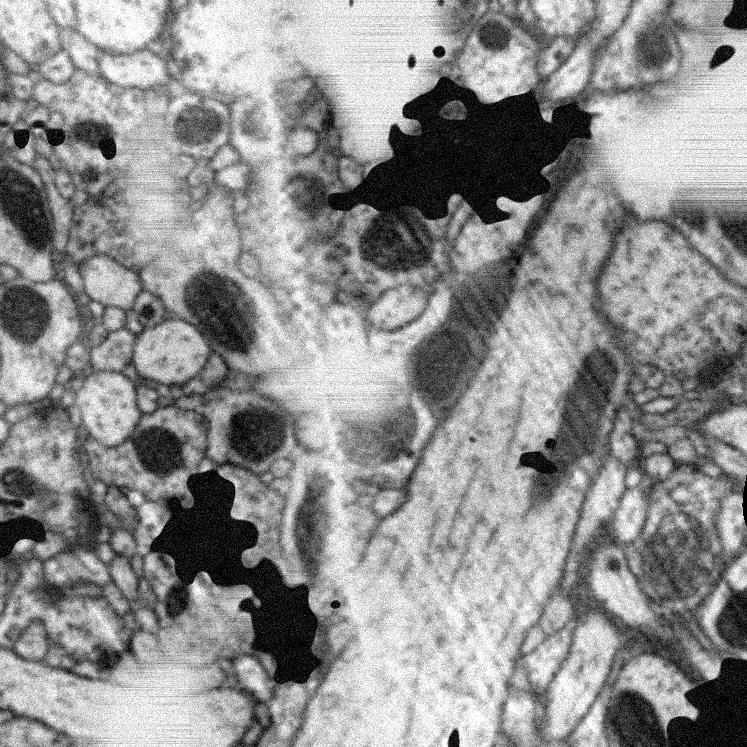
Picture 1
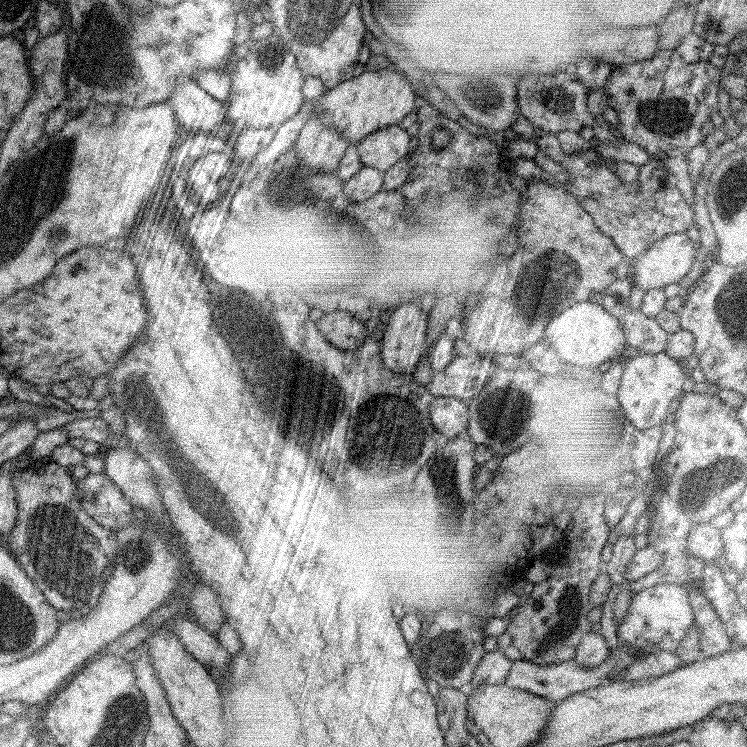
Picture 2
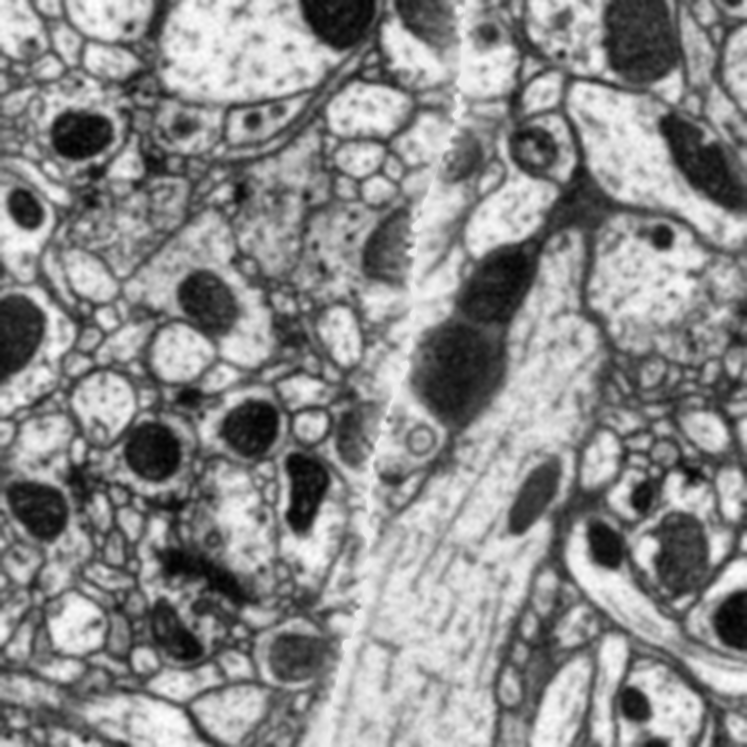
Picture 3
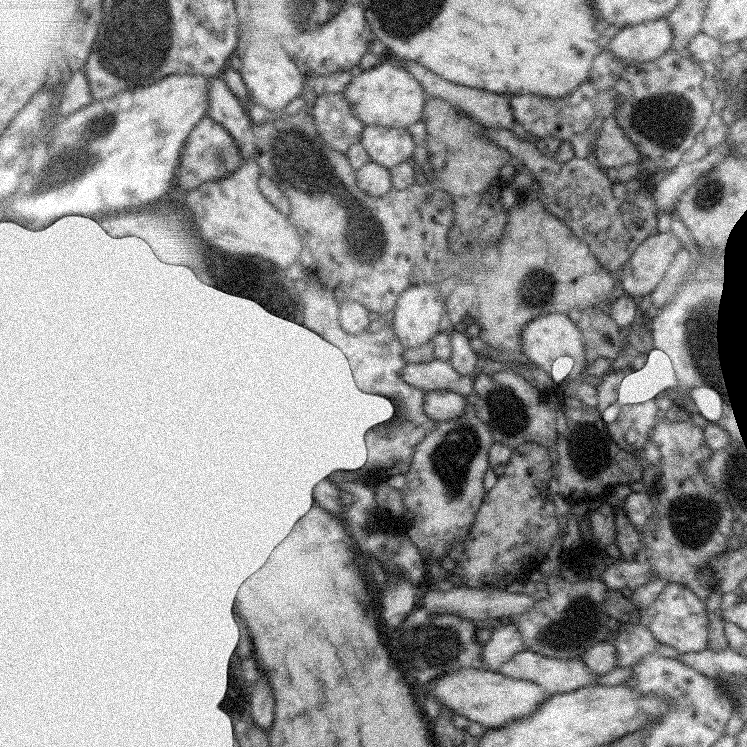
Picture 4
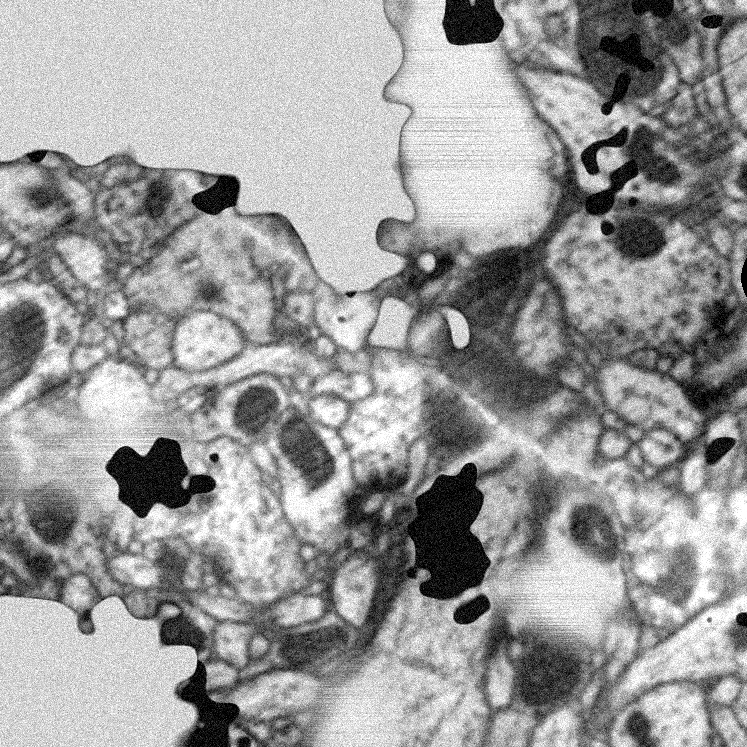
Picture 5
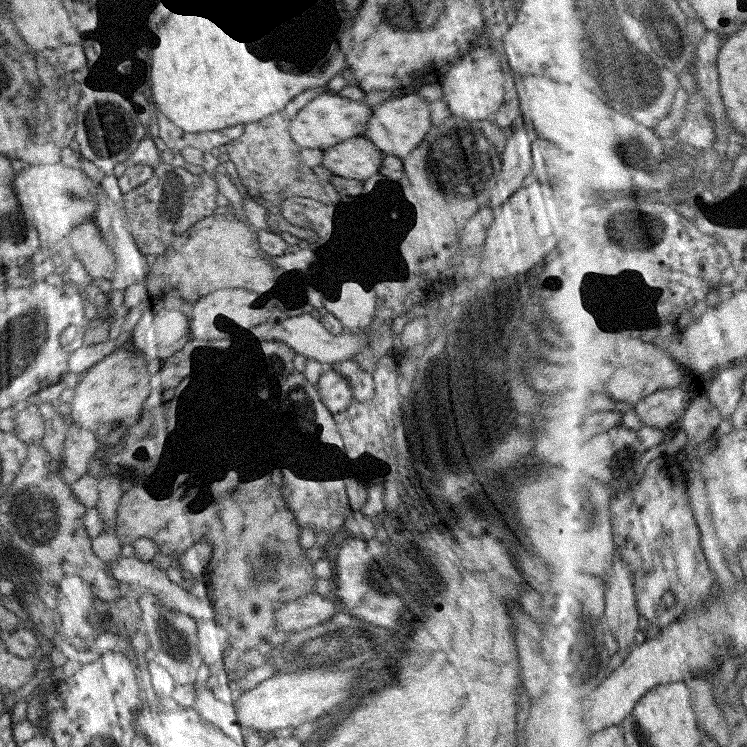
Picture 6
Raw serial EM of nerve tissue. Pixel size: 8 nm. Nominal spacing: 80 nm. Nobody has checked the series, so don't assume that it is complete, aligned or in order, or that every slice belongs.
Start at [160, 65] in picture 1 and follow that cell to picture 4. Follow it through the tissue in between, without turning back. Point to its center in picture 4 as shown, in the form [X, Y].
[642, 43]

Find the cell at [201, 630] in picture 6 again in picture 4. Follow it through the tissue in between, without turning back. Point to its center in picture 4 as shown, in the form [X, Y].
[503, 643]

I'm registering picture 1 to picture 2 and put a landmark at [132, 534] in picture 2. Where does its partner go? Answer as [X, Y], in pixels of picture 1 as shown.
[609, 535]

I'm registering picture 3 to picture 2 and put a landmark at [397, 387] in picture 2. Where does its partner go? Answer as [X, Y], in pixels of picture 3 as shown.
[357, 393]

